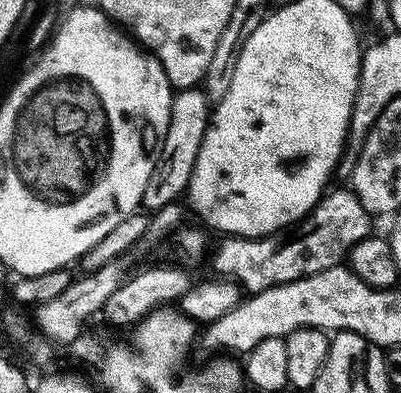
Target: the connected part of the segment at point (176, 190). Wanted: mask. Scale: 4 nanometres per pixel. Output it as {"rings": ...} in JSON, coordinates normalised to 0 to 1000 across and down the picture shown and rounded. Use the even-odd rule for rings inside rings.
{"rings":[[[471,221],[469,229],[436,239],[429,257],[429,298],[419,298],[419,338],[409,338],[409,369],[379,430],[379,450],[369,450],[369,471],[359,478],[354,527],[367,539],[409,532],[409,522],[441,517],[466,494],[479,430],[489,420],[489,389],[499,389],[509,338],[524,316],[526,280],[529,265],[516,252],[514,234],[494,221]]]}

